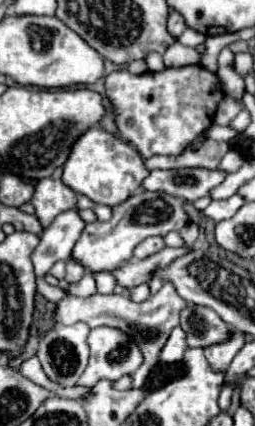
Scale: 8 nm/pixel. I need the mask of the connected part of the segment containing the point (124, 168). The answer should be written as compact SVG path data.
M96 126L88 130L88 134L84 134L84 138L80 138L80 142L76 142L76 146L72 148L70 158L64 164L62 180L76 194L84 194L94 204L104 204L112 208L122 204L134 190L138 190L148 174L150 172L146 170L144 160L136 148L118 140L114 134L108 134L104 128Z

